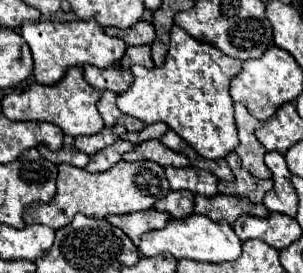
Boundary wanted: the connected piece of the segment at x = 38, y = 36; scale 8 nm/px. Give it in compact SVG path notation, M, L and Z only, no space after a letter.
M37 20L27 22L19 28L21 36L25 38L27 46L33 54L33 76L39 84L55 84L63 78L65 70L69 66L83 66L93 64L99 68L109 68L113 62L117 62L125 50L127 44L119 38L111 38L103 32L103 28L95 20L75 20L75 22L57 22L57 20Z

